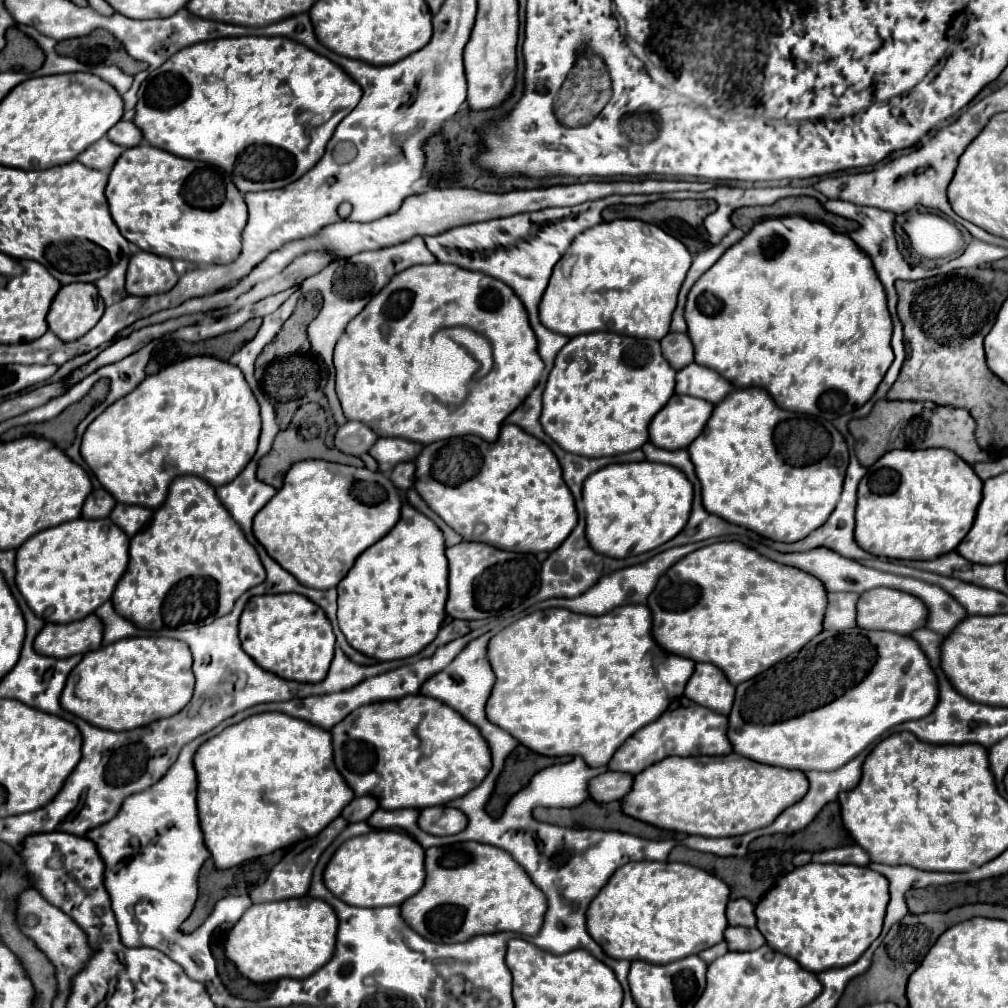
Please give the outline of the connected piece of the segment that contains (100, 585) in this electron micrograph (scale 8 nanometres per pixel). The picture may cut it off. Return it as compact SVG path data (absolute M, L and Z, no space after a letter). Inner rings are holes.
M71 520L55 528L47 528L35 536L31 536L17 550L17 588L21 596L27 600L29 608L43 622L67 624L73 620L83 620L93 614L105 600L111 598L119 578L127 570L129 562L129 538L121 528L117 528L109 520Z

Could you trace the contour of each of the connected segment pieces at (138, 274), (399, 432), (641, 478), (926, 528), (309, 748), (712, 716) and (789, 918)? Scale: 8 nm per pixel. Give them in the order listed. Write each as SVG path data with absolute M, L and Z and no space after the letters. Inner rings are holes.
M139 250L129 260L125 291L127 295L147 297L169 292L177 284L179 276L169 258Z
M441 262L427 264L427 266L411 266L405 272L399 272L397 276L393 276L393 280L385 288L381 288L381 294L373 296L369 300L369 304L359 312L359 316L353 318L347 324L341 340L337 340L333 364L335 364L335 392L337 392L337 398L341 402L341 408L343 408L345 416L347 416L347 420L363 422L365 426L369 426L379 436L405 438L405 440L411 440L411 442L419 442L423 446L433 444L437 440L447 440L447 438L453 438L453 436L465 436L465 434L481 436L487 442L497 440L499 430L501 430L499 424L525 400L525 396L529 396L529 392L535 388L535 384L539 382L541 372L543 372L543 362L537 356L537 338L535 338L535 334L533 334L533 330L529 326L527 310L521 304L521 300L515 296L515 292L507 284L503 284L501 280L497 280L497 278L493 278L489 274L473 272L473 270L465 270L465 268L451 266L451 264L441 264ZM453 326L473 328L475 332L481 332L481 336L485 336L491 342L493 370L489 372L489 376L483 376L481 380L477 380L479 364L473 360L473 356L469 356L469 350L465 346L461 346L457 340L453 340L451 336L443 334L447 328L453 328Z
M629 462L609 464L593 472L583 486L585 534L589 546L609 558L649 552L675 538L689 520L693 488L683 472L669 464Z
M945 448L891 450L863 476L857 490L855 540L873 554L895 560L933 560L951 552L973 526L983 482L973 466Z
M283 712L255 714L225 728L221 734L199 746L193 764L199 780L199 824L217 870L233 868L245 860L253 860L287 848L299 840L317 836L353 800L353 792L349 792L333 764L331 734Z
M681 696L673 700L653 724L647 724L641 728L641 732L635 732L629 736L629 740L625 740L625 744L621 744L613 760L609 760L609 770L629 772L635 776L667 756L723 756L731 750L733 748L727 740L727 718L717 712L709 712L707 708L697 706Z
M809 862L793 872L781 876L775 888L771 888L755 908L757 928L765 936L767 944L791 956L801 964L801 968L809 972L823 972L829 968L849 966L871 946L871 942L881 934L885 908L889 904L889 880L879 872L873 872L867 866L853 864L815 864Z

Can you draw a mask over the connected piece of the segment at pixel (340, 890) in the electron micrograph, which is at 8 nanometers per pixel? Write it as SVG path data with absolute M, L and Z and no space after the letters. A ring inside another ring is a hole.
M373 830L345 840L323 872L325 886L333 896L351 906L379 908L379 906L401 906L407 898L417 894L425 882L423 848L407 834L391 830Z

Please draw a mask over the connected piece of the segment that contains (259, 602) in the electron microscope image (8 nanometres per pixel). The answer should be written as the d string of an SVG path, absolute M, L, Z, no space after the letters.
M301 594L253 596L241 614L243 650L267 672L295 682L321 682L333 660L335 636L325 612Z

